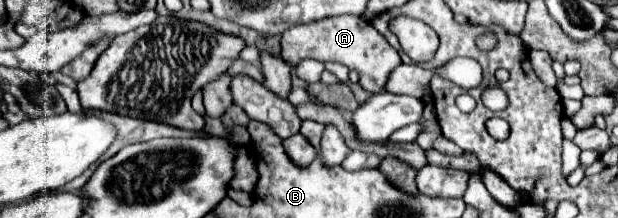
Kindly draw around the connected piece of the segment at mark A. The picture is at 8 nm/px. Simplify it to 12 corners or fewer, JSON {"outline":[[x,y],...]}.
{"outline":[[331,16],[283,32],[281,58],[341,62],[385,92],[401,64],[371,22]]}

